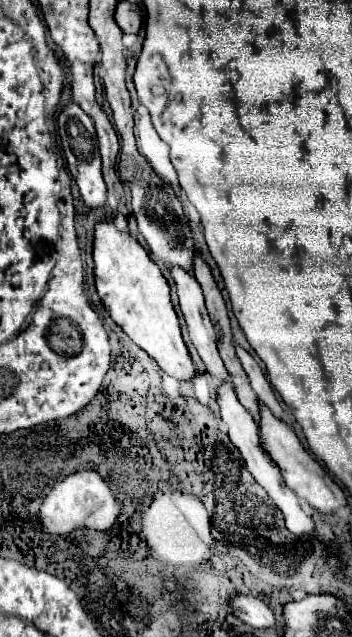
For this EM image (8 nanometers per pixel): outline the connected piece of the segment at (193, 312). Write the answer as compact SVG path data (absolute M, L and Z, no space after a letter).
M177 265L169 267L169 271L171 271L171 277L173 277L175 287L177 287L179 309L185 317L187 331L189 331L189 337L191 337L197 353L201 355L203 363L207 365L207 371L217 381L229 379L229 375L223 367L223 361L217 353L213 325L211 325L211 319L207 315L205 301L203 301L203 291L201 291L197 279L191 273L187 273L185 269L179 269Z

